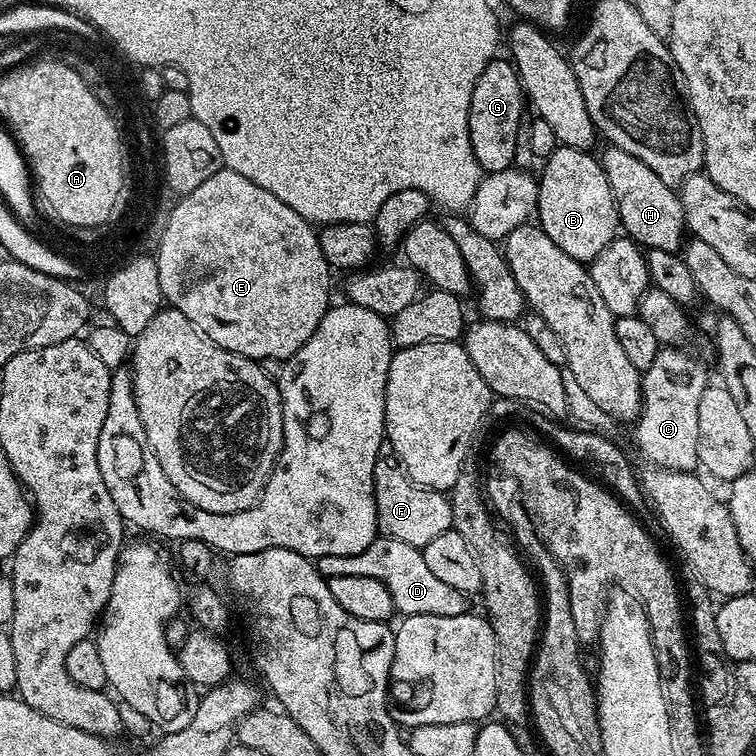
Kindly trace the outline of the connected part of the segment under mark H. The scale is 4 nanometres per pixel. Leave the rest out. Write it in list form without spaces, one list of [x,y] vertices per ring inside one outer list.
[[[611,146],[605,149],[604,153],[599,153],[598,159],[614,194],[620,227],[628,239],[635,240],[644,250],[653,248],[680,252],[686,243],[686,225],[679,195],[664,184],[662,178],[658,178],[658,174],[646,166],[646,162],[638,162],[634,154],[626,154],[626,150]]]

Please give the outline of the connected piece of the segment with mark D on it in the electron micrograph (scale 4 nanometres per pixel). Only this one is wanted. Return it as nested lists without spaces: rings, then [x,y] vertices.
[[[377,535],[376,539],[362,550],[362,554],[349,556],[322,556],[315,561],[316,569],[324,577],[358,574],[362,578],[378,578],[386,590],[390,590],[390,598],[394,602],[396,612],[401,617],[434,614],[442,618],[454,618],[458,614],[469,611],[469,597],[442,582],[433,571],[426,566],[423,551],[410,542],[398,542],[398,538]]]

